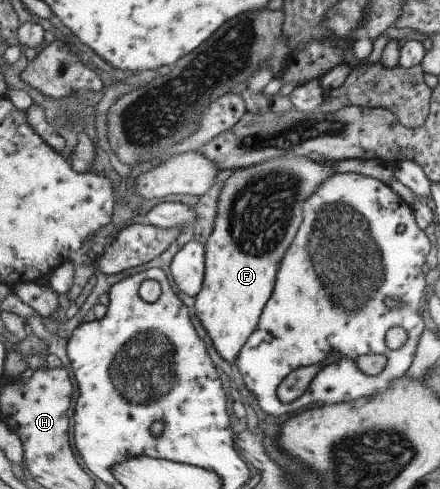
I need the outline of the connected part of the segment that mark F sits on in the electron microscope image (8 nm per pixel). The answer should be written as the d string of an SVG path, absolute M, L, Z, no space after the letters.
M285 156L238 169L226 180L220 195L214 229L206 244L205 280L195 297L195 315L206 329L217 353L227 362L236 363L242 348L261 323L265 307L273 296L276 275L286 249L292 245L304 219L305 201L328 177L334 177L338 167L320 165L306 156Z

